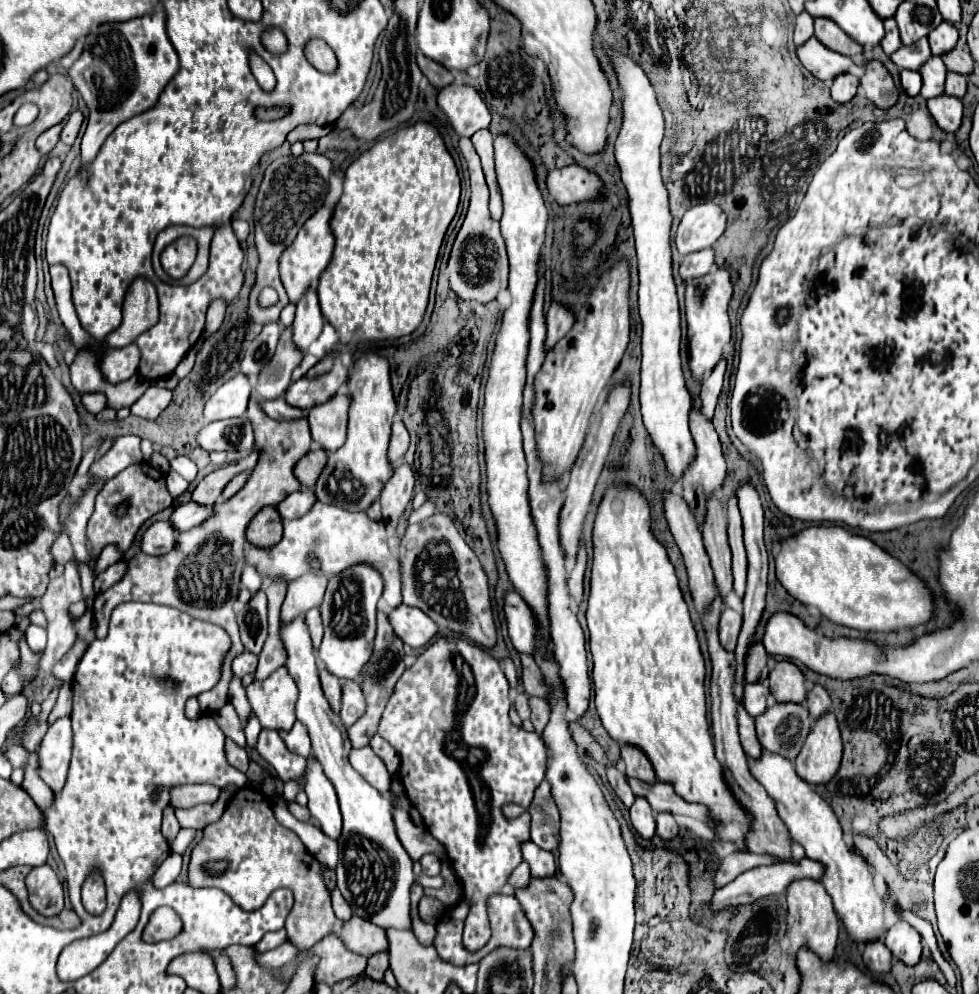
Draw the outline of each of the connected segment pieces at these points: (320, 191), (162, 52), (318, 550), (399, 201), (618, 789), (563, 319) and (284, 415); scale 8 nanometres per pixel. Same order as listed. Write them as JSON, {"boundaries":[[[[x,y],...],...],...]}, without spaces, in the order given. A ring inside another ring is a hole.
{"boundaries":[[[[302,153],[300,157],[280,157],[272,161],[264,173],[264,181],[260,185],[254,219],[256,219],[256,247],[260,255],[260,263],[256,269],[256,285],[250,293],[250,317],[264,325],[268,321],[278,321],[280,311],[288,305],[286,291],[280,283],[280,255],[284,247],[290,247],[292,239],[296,239],[300,227],[324,205],[324,197],[328,193],[328,179],[332,173],[332,163],[328,157],[320,153]],[[264,287],[272,287],[278,291],[278,303],[270,307],[262,307],[258,303],[260,291]]],[[[162,9],[124,23],[102,23],[88,33],[84,53],[68,71],[88,107],[88,125],[80,143],[80,171],[92,163],[108,135],[122,121],[158,103],[160,93],[176,71],[178,55],[168,39],[166,13]]],[[[316,501],[314,507],[308,511],[308,515],[300,517],[300,519],[292,519],[292,521],[284,521],[284,537],[282,541],[276,545],[276,547],[256,547],[252,543],[246,541],[246,547],[244,547],[244,561],[246,565],[250,567],[256,567],[258,575],[264,579],[264,581],[274,581],[276,577],[284,579],[286,585],[290,585],[294,579],[306,575],[312,571],[310,563],[308,563],[308,555],[314,553],[320,561],[320,571],[328,577],[332,575],[338,575],[340,571],[346,571],[348,567],[356,565],[356,563],[372,563],[372,567],[376,567],[384,579],[384,593],[382,593],[382,603],[388,605],[388,609],[394,609],[402,603],[402,597],[400,597],[400,569],[398,569],[398,559],[390,547],[390,539],[396,535],[396,527],[390,527],[386,521],[370,521],[366,513],[348,513],[340,507],[332,507],[328,503],[320,503]]],[[[416,123],[410,127],[404,127],[392,135],[388,135],[386,139],[378,141],[374,147],[370,147],[368,151],[364,151],[348,169],[344,175],[344,191],[340,195],[340,201],[336,203],[332,221],[330,221],[330,231],[334,235],[334,251],[332,251],[332,261],[326,267],[326,271],[320,277],[320,285],[318,285],[318,299],[320,299],[320,309],[324,319],[336,329],[336,333],[340,335],[340,343],[342,345],[358,345],[362,341],[384,341],[384,339],[398,339],[404,335],[410,335],[414,329],[418,329],[418,325],[422,323],[426,305],[428,305],[428,291],[430,291],[430,281],[432,281],[432,273],[434,273],[434,265],[438,259],[438,249],[440,243],[444,239],[444,233],[452,221],[452,217],[456,215],[458,209],[458,201],[460,201],[460,177],[454,165],[454,159],[450,157],[440,133],[428,125],[428,123]]],[[[610,763],[606,767],[606,773],[608,773],[608,783],[610,787],[614,789],[614,793],[622,799],[622,803],[626,807],[630,807],[634,803],[634,795],[632,795],[632,789],[628,787],[628,779],[626,779],[626,773],[616,765],[616,763]]],[[[552,303],[552,307],[546,313],[546,341],[544,341],[544,351],[550,351],[574,325],[574,315],[558,305]]],[[[274,399],[274,401],[262,401],[262,409],[266,411],[268,417],[276,421],[296,421],[306,417],[306,411],[288,405],[284,399]]]]}

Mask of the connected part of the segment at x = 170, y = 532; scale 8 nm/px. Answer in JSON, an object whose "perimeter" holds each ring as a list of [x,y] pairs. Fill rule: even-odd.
{"perimeter":[[[156,521],[142,537],[142,551],[148,555],[166,555],[176,547],[176,529],[168,521]]]}

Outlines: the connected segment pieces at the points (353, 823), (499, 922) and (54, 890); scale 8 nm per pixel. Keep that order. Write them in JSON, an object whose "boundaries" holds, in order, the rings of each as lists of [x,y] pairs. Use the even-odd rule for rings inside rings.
{"boundaries":[[[[298,617],[294,623],[280,627],[280,637],[288,651],[286,661],[288,673],[292,675],[300,691],[296,701],[296,717],[306,725],[310,733],[312,755],[320,761],[324,775],[336,787],[340,811],[344,817],[344,829],[338,839],[340,847],[336,867],[338,889],[358,917],[370,915],[370,921],[382,929],[394,927],[412,931],[412,919],[410,919],[410,887],[414,883],[412,859],[408,857],[402,843],[396,837],[390,799],[372,789],[368,783],[364,783],[364,779],[360,779],[360,775],[348,763],[352,743],[348,743],[346,727],[342,725],[338,713],[332,711],[328,699],[320,689],[316,659],[304,625],[304,617]]],[[[492,895],[488,899],[488,919],[492,927],[492,939],[482,947],[486,955],[498,945],[518,949],[530,947],[534,931],[514,895]]],[[[48,863],[32,867],[32,871],[26,877],[26,887],[30,893],[30,903],[38,913],[52,917],[62,911],[64,907],[62,883]]]]}

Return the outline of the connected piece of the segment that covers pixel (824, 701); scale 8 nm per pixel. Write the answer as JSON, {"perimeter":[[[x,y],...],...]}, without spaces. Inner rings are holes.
{"perimeter":[[[812,685],[812,689],[806,695],[806,709],[814,719],[818,719],[822,713],[830,711],[830,697],[822,685]]]}

